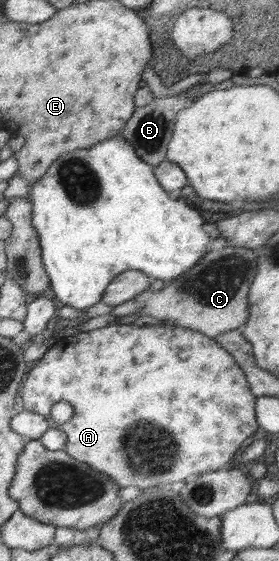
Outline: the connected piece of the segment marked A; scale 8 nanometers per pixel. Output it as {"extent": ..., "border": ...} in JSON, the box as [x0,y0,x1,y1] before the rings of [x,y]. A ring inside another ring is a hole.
{"extent":[21,325,260,489],"border":[[[107,325],[103,328],[87,332],[78,332],[75,335],[60,337],[52,348],[45,352],[45,355],[28,373],[24,380],[24,388],[21,392],[22,408],[45,415],[48,424],[65,432],[67,441],[65,451],[75,457],[76,460],[84,461],[86,465],[99,469],[100,472],[108,474],[112,481],[117,482],[121,488],[136,487],[142,489],[158,487],[169,488],[173,483],[184,481],[192,474],[200,475],[200,472],[218,470],[227,467],[232,460],[234,453],[242,442],[249,436],[260,435],[259,424],[255,417],[255,397],[251,393],[246,375],[236,364],[234,357],[212,337],[191,328],[179,327],[178,325]],[[66,401],[72,404],[73,414],[69,422],[64,424],[53,424],[50,420],[50,409],[56,402]]]}

